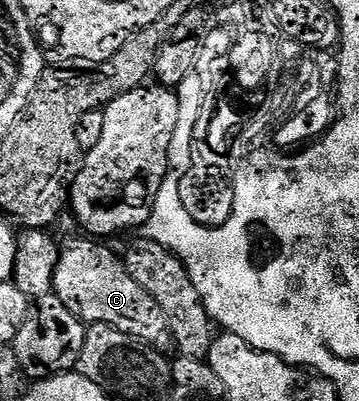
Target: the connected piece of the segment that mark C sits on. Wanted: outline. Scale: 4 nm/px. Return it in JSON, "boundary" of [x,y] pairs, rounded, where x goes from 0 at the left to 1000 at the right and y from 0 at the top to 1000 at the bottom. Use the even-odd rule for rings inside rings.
{"boundary":[[[234,589],[167,613],[164,656],[153,666],[148,731],[223,800],[265,810],[312,810],[345,830],[368,830],[373,840],[421,860],[432,870],[471,875],[485,868],[482,838],[465,805],[465,786],[365,696],[348,671],[345,648],[301,621],[301,608],[270,596],[240,596]],[[228,591],[228,594],[226,594]],[[248,599],[248,601],[234,601]]]}

